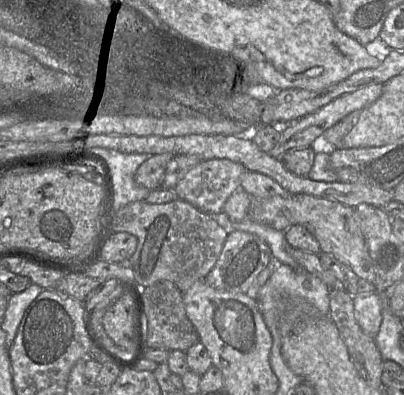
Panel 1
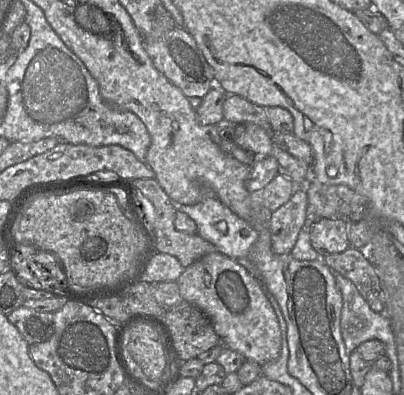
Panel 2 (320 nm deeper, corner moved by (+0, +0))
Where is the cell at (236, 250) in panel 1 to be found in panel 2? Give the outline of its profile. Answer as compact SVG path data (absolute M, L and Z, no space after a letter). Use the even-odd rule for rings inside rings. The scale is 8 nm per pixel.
M297 190L287 203L271 214L272 251L275 254L290 253L300 231L311 222L307 193L304 190Z

